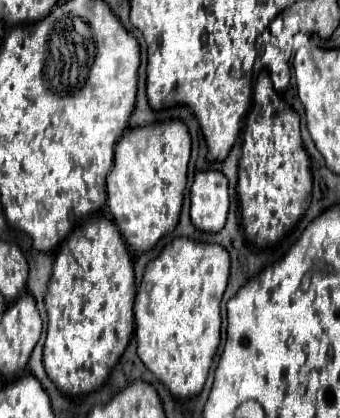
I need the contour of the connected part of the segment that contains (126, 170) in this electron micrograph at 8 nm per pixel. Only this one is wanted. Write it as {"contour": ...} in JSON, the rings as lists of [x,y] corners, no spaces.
{"contour":[[[182,120],[126,128],[118,140],[114,166],[106,178],[106,202],[120,234],[124,234],[124,240],[134,252],[150,250],[162,236],[176,228],[186,188],[190,148],[192,140]]]}

